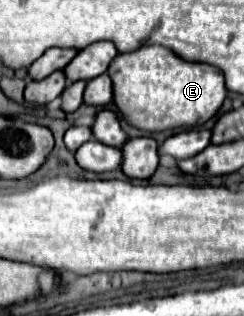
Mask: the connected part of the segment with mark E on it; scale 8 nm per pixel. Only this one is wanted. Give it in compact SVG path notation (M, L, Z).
M162 45L116 55L108 75L114 85L114 103L130 125L144 131L200 127L218 113L226 99L224 73L218 67L186 61Z

